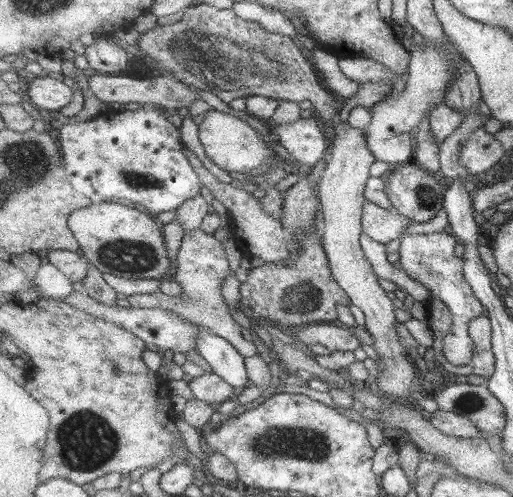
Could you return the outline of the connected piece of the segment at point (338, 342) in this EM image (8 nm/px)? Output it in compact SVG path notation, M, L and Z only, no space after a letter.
M338 323L315 324L298 328L294 337L308 346L322 345L331 352L355 351L361 347L361 341L351 334L347 327L341 327Z

